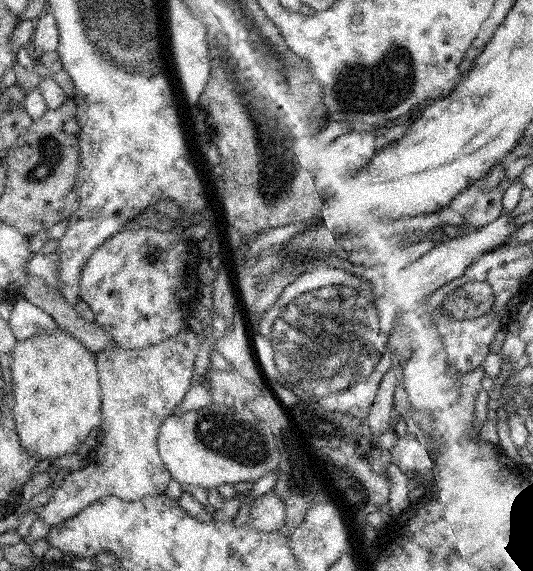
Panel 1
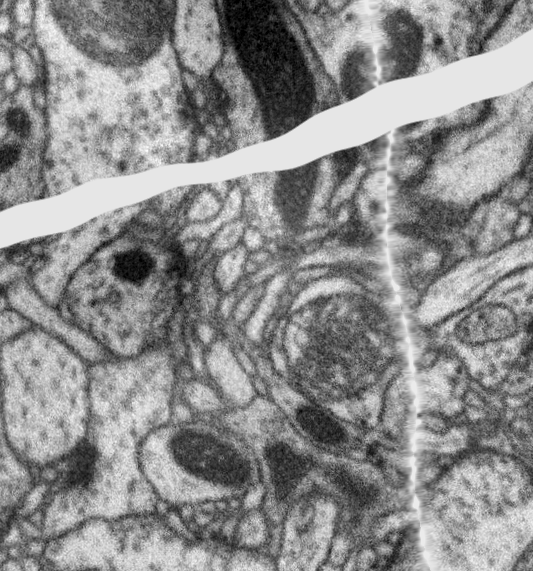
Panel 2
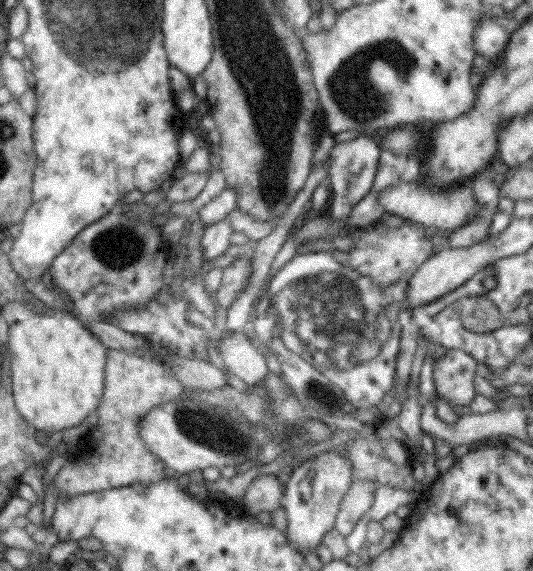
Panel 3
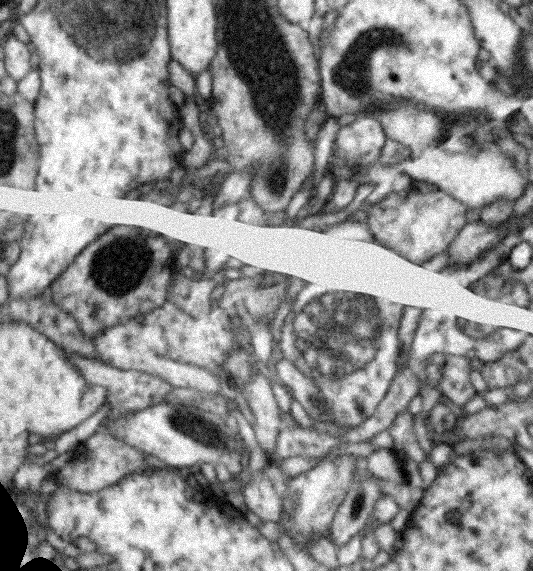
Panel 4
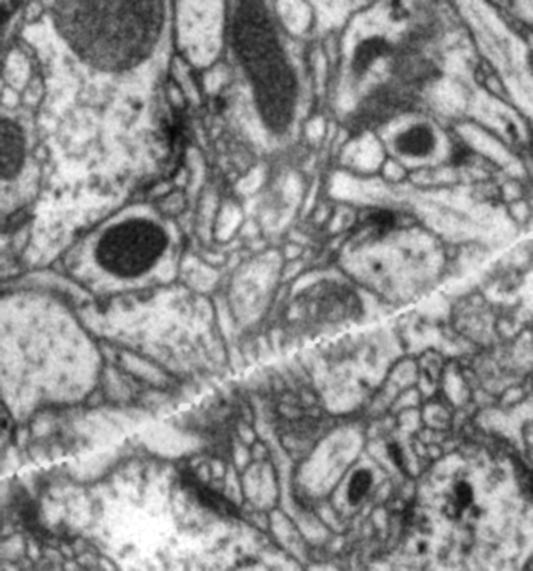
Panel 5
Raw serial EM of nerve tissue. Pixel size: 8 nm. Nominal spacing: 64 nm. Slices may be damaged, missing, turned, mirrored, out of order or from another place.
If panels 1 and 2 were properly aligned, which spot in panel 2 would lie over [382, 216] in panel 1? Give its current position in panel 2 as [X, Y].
[406, 235]

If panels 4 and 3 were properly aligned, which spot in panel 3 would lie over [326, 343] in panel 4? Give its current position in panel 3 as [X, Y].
[331, 331]

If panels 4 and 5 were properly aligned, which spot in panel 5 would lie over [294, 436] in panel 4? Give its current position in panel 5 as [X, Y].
[291, 423]

